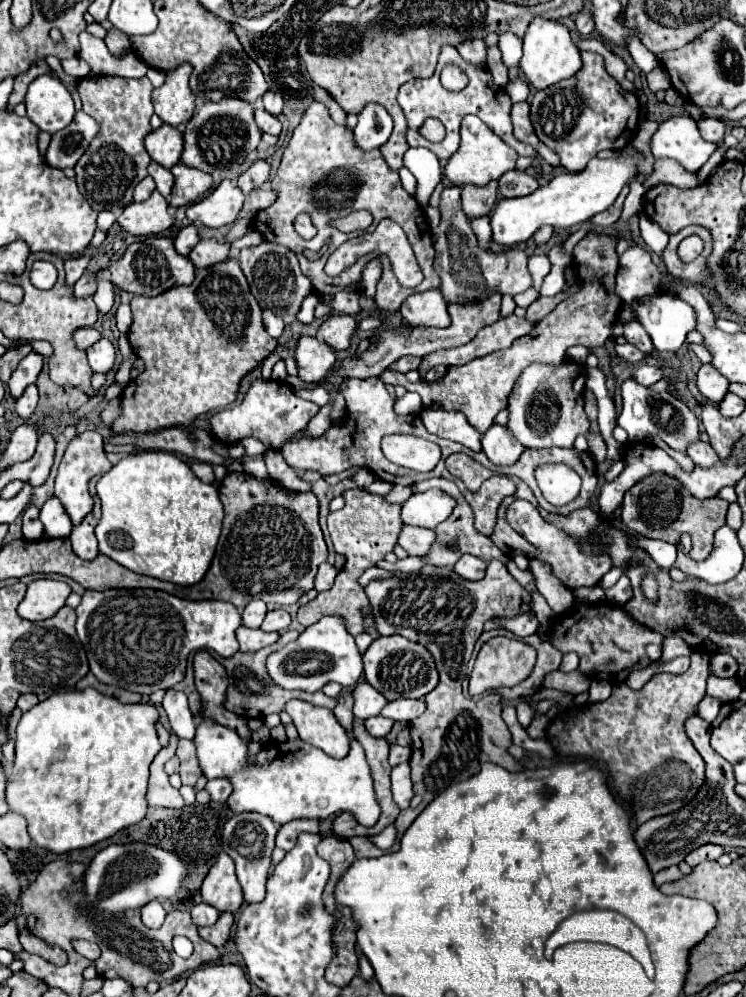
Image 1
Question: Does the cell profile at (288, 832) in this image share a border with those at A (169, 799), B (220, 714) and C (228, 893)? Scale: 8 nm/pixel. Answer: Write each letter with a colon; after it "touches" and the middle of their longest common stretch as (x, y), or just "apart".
A: apart
B: apart
C: apart

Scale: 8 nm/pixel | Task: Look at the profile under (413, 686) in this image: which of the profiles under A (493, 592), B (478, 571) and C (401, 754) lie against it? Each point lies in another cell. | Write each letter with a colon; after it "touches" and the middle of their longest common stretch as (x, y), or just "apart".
A: touches (427, 649)
B: apart
C: apart

